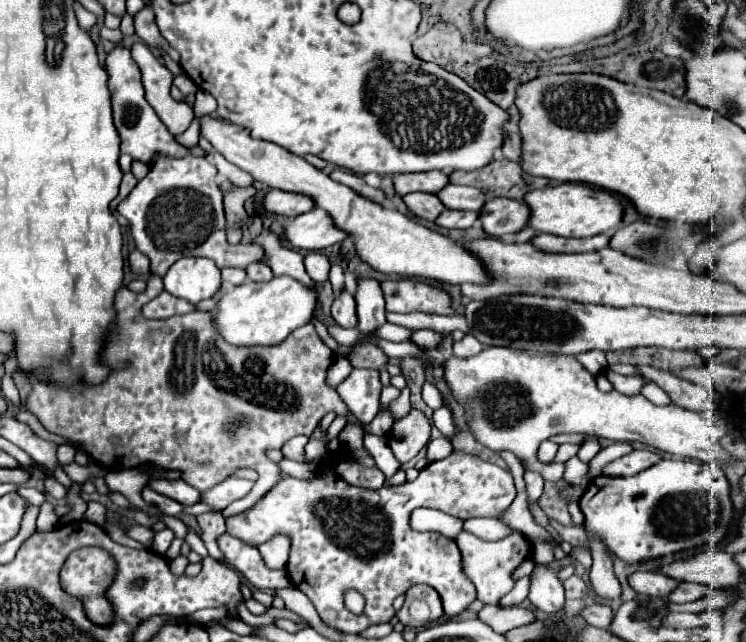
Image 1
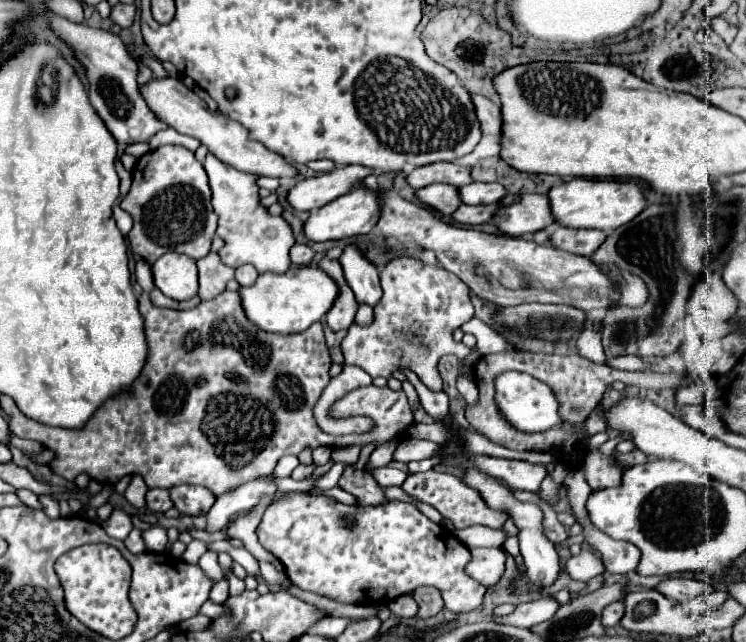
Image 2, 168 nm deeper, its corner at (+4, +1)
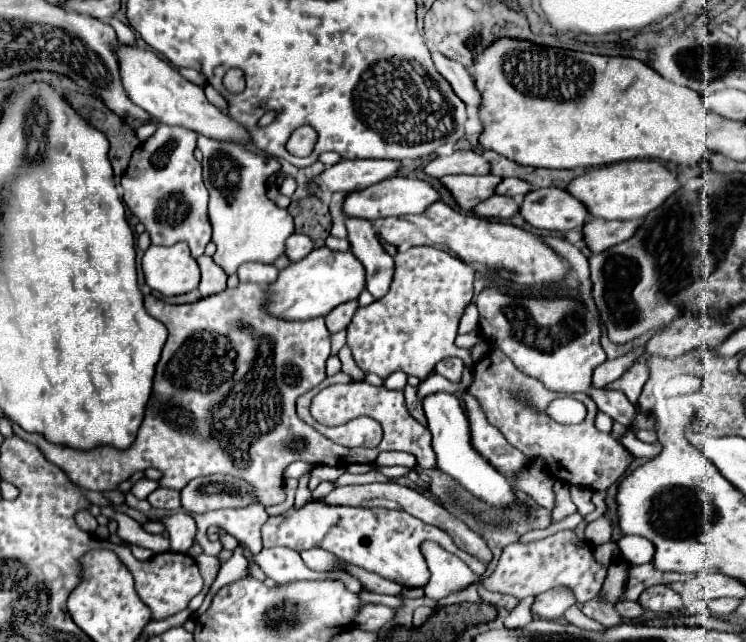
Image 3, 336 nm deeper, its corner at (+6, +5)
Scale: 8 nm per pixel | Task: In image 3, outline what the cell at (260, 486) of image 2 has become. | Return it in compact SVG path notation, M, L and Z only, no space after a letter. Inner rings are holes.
M296 461L296 463L292 463L292 465L286 469L286 477L300 479L302 475L310 473L312 469L314 469L314 465L310 465L310 463L302 463L302 461Z

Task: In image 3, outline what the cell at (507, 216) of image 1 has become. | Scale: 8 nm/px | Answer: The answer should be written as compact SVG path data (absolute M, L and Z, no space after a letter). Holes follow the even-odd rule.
M558 187L534 189L528 193L520 205L520 215L536 229L558 233L580 229L590 217L582 201Z

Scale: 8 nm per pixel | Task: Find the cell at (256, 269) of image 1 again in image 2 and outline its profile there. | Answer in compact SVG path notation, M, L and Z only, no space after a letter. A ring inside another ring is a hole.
M242 265L236 269L236 281L244 287L244 285L252 285L258 279L258 271L254 265Z

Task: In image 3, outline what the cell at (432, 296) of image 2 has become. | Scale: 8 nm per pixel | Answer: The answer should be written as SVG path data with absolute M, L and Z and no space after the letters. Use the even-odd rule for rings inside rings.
M410 247L398 251L396 273L388 295L368 307L358 307L348 325L346 345L354 361L364 373L376 373L386 379L394 371L426 379L444 357L464 357L466 367L472 365L470 351L458 349L454 339L464 307L474 295L474 267L464 265L458 257L434 247Z

